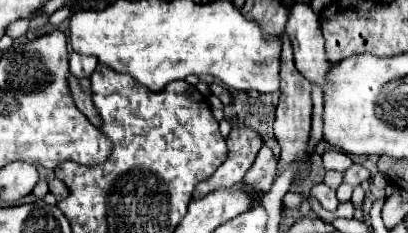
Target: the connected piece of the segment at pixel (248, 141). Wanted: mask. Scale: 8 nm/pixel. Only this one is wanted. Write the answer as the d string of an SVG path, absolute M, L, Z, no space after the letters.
M235 127L231 129L227 137L227 159L225 163L203 183L195 187L193 199L201 199L209 195L215 189L229 189L233 185L239 185L247 173L247 169L253 165L259 149L263 145L263 139L257 131L247 127Z

